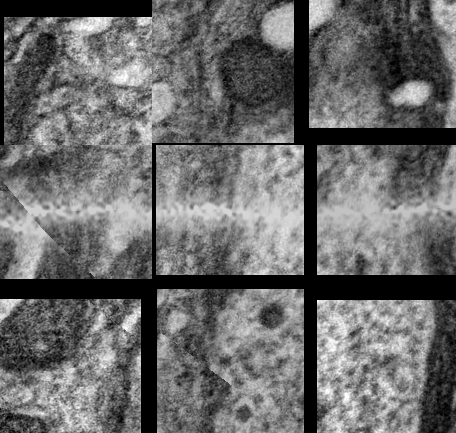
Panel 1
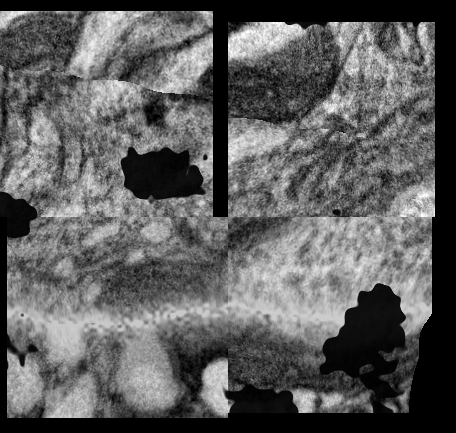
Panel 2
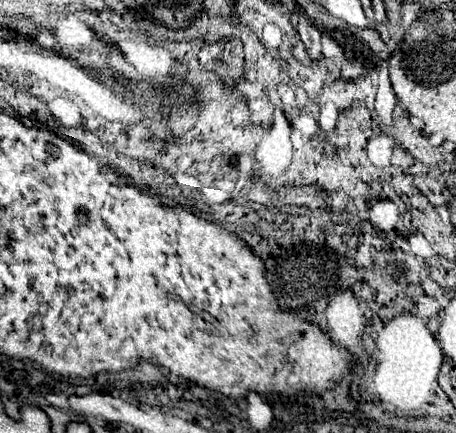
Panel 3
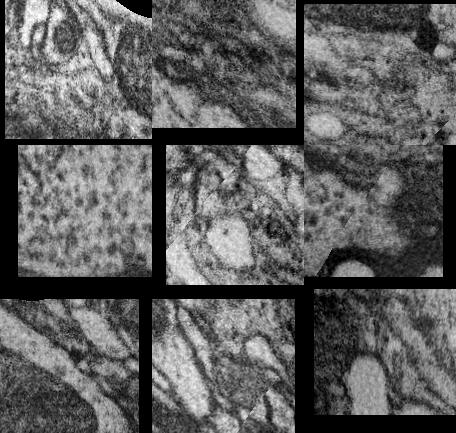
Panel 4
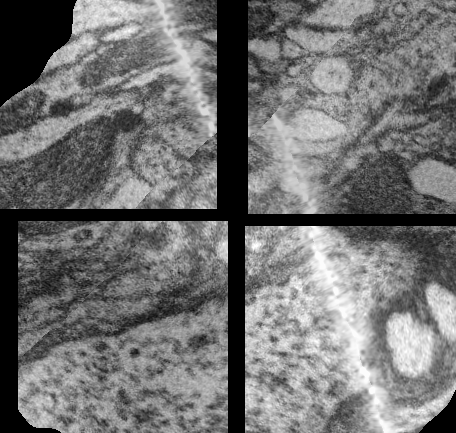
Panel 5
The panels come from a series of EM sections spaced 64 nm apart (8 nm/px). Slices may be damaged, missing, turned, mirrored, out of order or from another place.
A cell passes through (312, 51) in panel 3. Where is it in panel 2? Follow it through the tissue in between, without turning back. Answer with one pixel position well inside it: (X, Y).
(73, 156)

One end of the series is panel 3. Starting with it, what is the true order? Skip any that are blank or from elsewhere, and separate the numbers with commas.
3, 1, 5, 4, 2

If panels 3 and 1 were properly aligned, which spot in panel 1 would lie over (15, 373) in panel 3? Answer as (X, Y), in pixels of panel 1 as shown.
(445, 366)

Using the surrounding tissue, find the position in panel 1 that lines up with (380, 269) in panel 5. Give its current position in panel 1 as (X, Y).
(344, 122)

